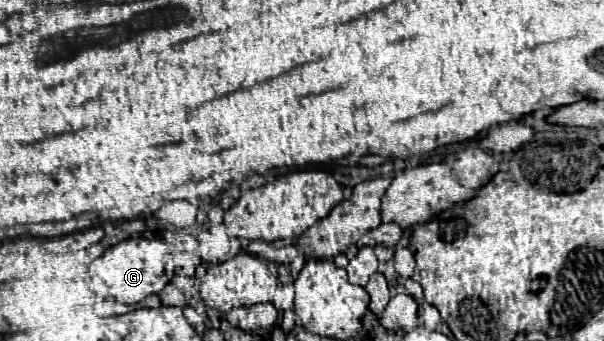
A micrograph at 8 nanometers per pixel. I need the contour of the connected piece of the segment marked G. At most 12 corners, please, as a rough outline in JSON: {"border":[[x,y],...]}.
{"border":[[129,238],[91,262],[97,300],[133,306],[177,276],[173,248]]}

